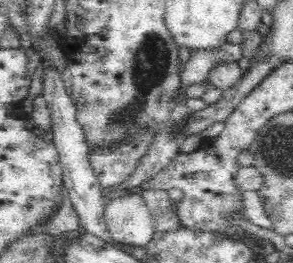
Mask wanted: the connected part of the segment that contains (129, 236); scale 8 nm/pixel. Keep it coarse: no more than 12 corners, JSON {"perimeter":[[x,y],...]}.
{"perimeter":[[140,194],[110,199],[112,242],[145,247],[156,234]]}

